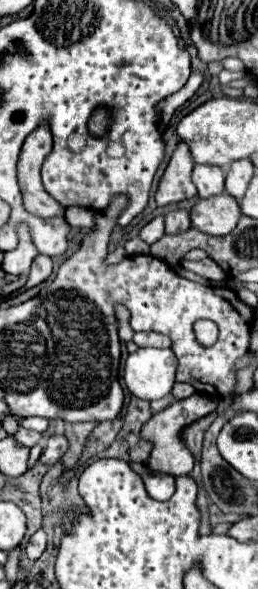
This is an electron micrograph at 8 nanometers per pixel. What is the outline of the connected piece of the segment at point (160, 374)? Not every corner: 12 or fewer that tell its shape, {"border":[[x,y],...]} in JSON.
{"border":[[138,348],[124,380],[136,398],[172,390],[178,360],[170,348]]}

